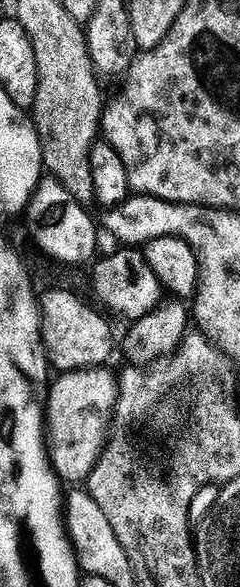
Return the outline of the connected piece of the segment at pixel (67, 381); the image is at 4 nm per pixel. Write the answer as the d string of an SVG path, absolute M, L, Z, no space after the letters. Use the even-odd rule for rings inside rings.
M111 369L68 371L52 382L45 399L45 438L49 444L51 466L64 484L86 484L107 442L115 403L119 400L119 381Z

